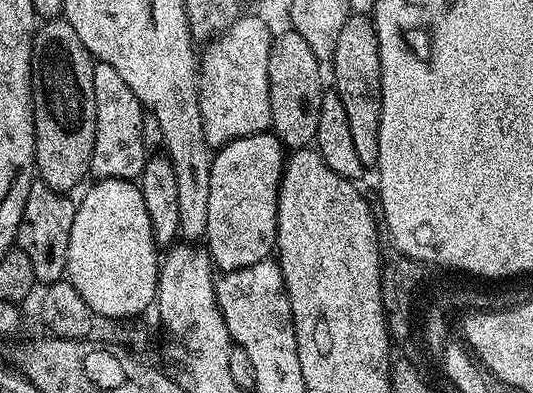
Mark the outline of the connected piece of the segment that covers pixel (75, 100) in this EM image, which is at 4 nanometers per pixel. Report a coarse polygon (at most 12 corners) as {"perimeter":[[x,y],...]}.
{"perimeter":[[73,25],[31,41],[35,170],[74,192],[95,144],[93,69]]}

